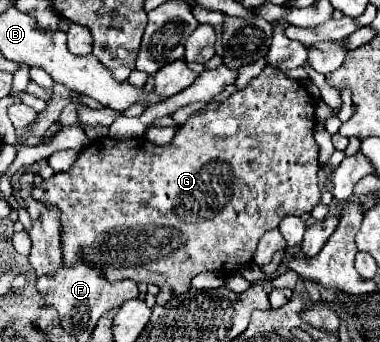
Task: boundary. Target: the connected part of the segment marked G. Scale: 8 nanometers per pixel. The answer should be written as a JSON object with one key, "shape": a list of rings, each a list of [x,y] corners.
{"shape":[[[262,69],[262,73],[248,83],[238,93],[232,93],[218,109],[208,109],[208,111],[196,111],[188,117],[188,121],[180,127],[182,129],[182,139],[180,139],[180,129],[176,131],[176,137],[172,145],[168,147],[158,147],[150,143],[146,137],[130,139],[130,141],[118,141],[112,137],[102,137],[94,139],[90,145],[86,145],[74,165],[64,171],[64,173],[54,173],[50,179],[44,179],[40,185],[32,189],[32,199],[44,203],[46,207],[56,207],[60,211],[60,241],[62,241],[62,259],[64,265],[74,265],[74,259],[78,255],[84,257],[86,263],[94,265],[98,271],[108,281],[120,281],[120,279],[132,279],[140,283],[152,283],[160,289],[158,293],[158,305],[168,303],[172,297],[182,295],[190,289],[190,281],[204,271],[214,271],[214,273],[224,273],[224,275],[234,275],[236,265],[246,265],[252,261],[256,245],[260,237],[276,229],[282,221],[282,217],[288,215],[304,215],[310,213],[312,207],[320,203],[320,187],[318,187],[318,143],[314,141],[314,99],[308,93],[308,89],[288,77],[278,77],[272,69]]]}

